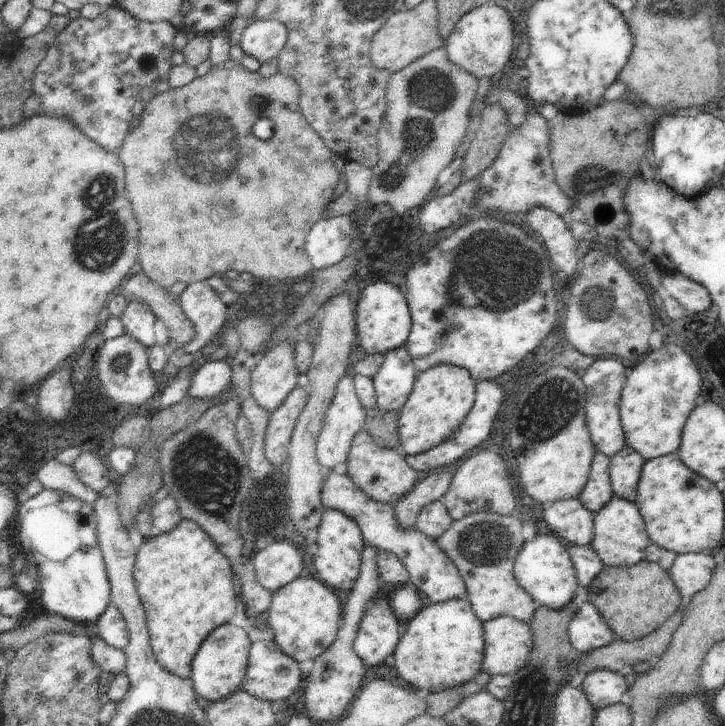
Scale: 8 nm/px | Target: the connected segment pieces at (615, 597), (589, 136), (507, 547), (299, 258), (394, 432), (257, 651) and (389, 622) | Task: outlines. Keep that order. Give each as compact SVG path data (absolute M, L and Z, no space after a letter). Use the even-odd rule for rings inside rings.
M638 562L632 568L614 568L604 565L602 572L588 584L587 601L594 604L616 639L634 641L658 630L680 607L681 597L669 572L658 564Z
M628 100L608 102L604 106L600 105L600 108L585 112L561 109L555 118L548 121L548 128L550 128L550 157L560 190L574 200L575 207L582 210L586 216L585 222L595 228L602 238L614 238L618 241L623 237L631 238L628 231L630 216L624 210L624 194L626 188L630 186L630 180L638 176L636 172L646 149L644 142L648 140L646 118L642 116L642 112Z
M491 511L468 514L454 521L437 540L440 550L456 564L467 586L465 598L482 623L507 615L530 624L538 604L520 587L513 574L514 560L525 542L522 522L516 516L500 516Z
M229 59L218 66L212 66L206 74L194 78L186 86L170 88L148 102L140 117L140 126L132 130L124 140L120 160L126 166L128 198L140 224L138 261L144 274L156 286L171 288L178 282L192 285L228 268L234 268L236 272L250 272L258 276L256 281L281 281L289 278L299 281L312 274L313 268L305 250L306 238L310 228L320 220L322 212L330 204L341 174L334 172L336 168L332 164L332 152L300 113L299 97L300 88L292 76L278 70L276 74L264 78L259 71L250 72L242 64ZM252 98L262 98L268 104L260 110L252 110ZM261 117L270 118L274 122L274 136L268 140L256 140L252 132L244 132L244 128L252 128L252 122ZM234 118L238 122L244 120L244 128L240 128L244 158L240 158L240 144L232 126ZM190 178L196 178L204 184L224 182L226 178L228 180L224 186L204 186Z
M377 407L367 412L364 429L374 438L378 446L386 449L400 449L398 420L400 411L385 412Z
M259 641L251 644L248 671L242 680L241 689L260 700L271 703L281 700L289 704L289 698L300 688L304 677L299 664L281 652L274 641Z
M377 598L372 608L364 614L353 650L365 666L380 666L400 641L403 624L398 621L387 598Z

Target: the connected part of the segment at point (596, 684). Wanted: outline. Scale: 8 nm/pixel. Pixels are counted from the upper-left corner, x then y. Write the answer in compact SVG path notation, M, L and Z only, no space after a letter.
M608 669L594 670L586 674L579 688L595 710L621 703L622 696L629 691L625 677L620 671Z

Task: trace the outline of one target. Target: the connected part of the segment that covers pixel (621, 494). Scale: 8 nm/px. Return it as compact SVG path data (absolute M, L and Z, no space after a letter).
M627 445L611 459L609 476L616 497L636 501L637 485L644 464L644 458Z

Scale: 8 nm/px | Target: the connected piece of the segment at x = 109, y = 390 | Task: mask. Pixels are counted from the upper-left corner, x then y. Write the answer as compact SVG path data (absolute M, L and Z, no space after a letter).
M123 333L112 340L106 340L104 346L97 354L95 363L97 378L108 397L118 404L129 404L136 408L144 405L159 389L159 384L154 379L154 373L149 366L149 348L138 342L134 336Z

